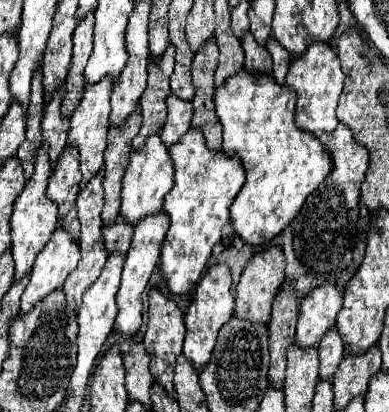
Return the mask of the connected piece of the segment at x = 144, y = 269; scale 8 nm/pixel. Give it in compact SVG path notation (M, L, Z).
M146 217L146 221L140 221L134 227L134 237L132 237L132 245L126 253L126 261L124 261L124 271L122 271L122 285L120 291L116 295L116 303L118 303L118 317L114 323L114 331L118 335L122 335L124 339L130 339L142 325L142 293L148 285L148 279L154 271L154 267L158 265L158 257L160 257L160 247L166 235L166 217Z

